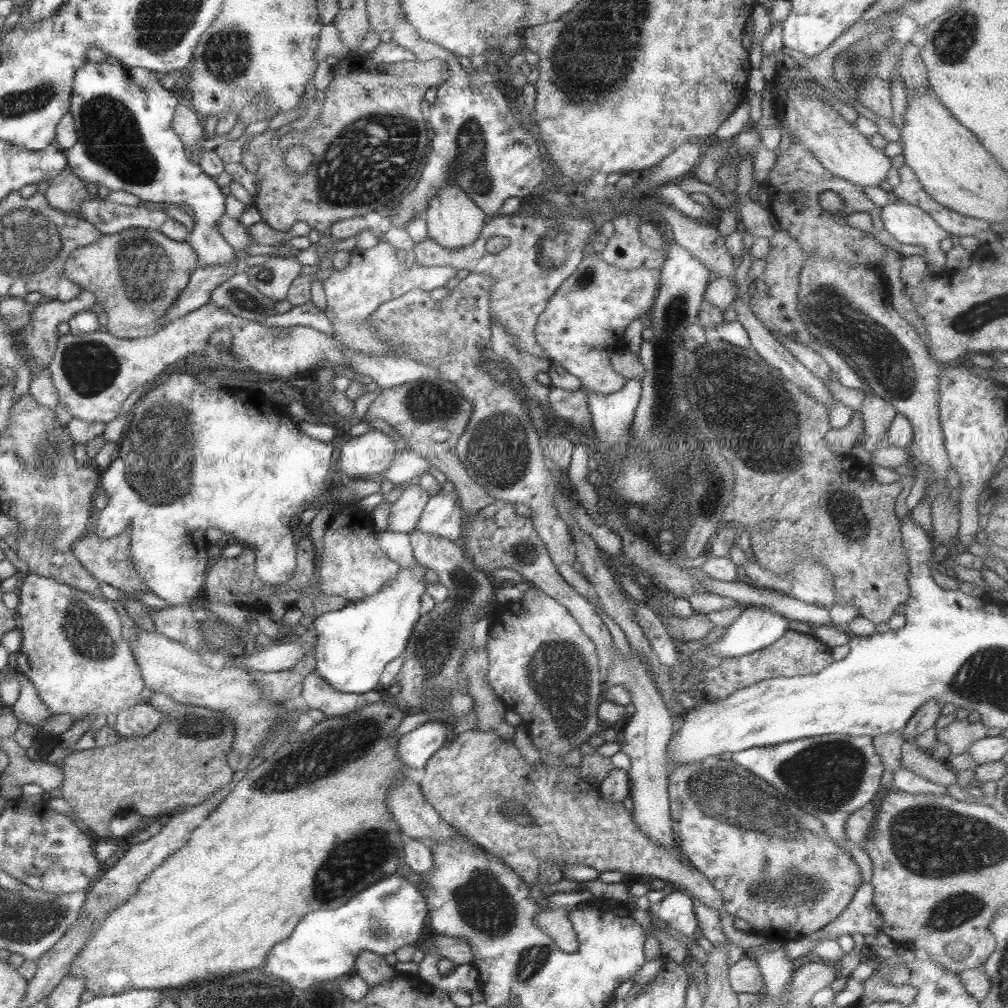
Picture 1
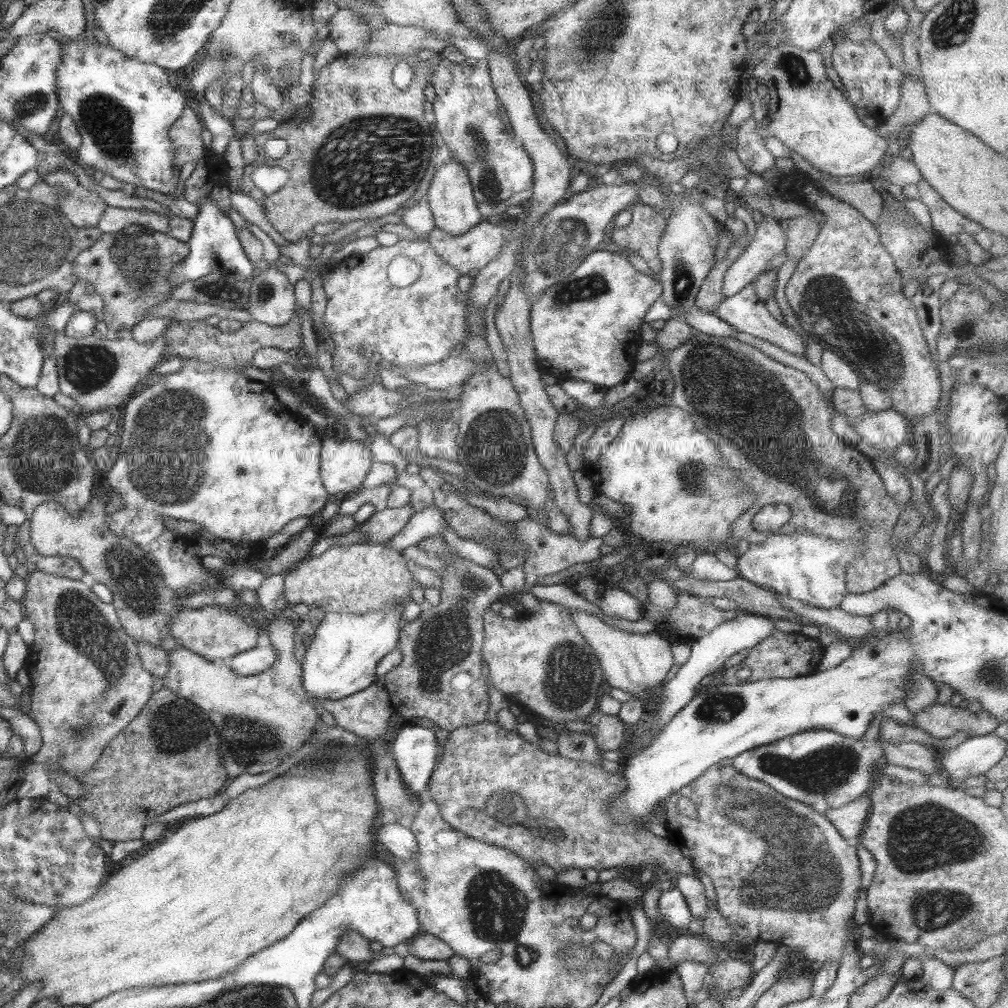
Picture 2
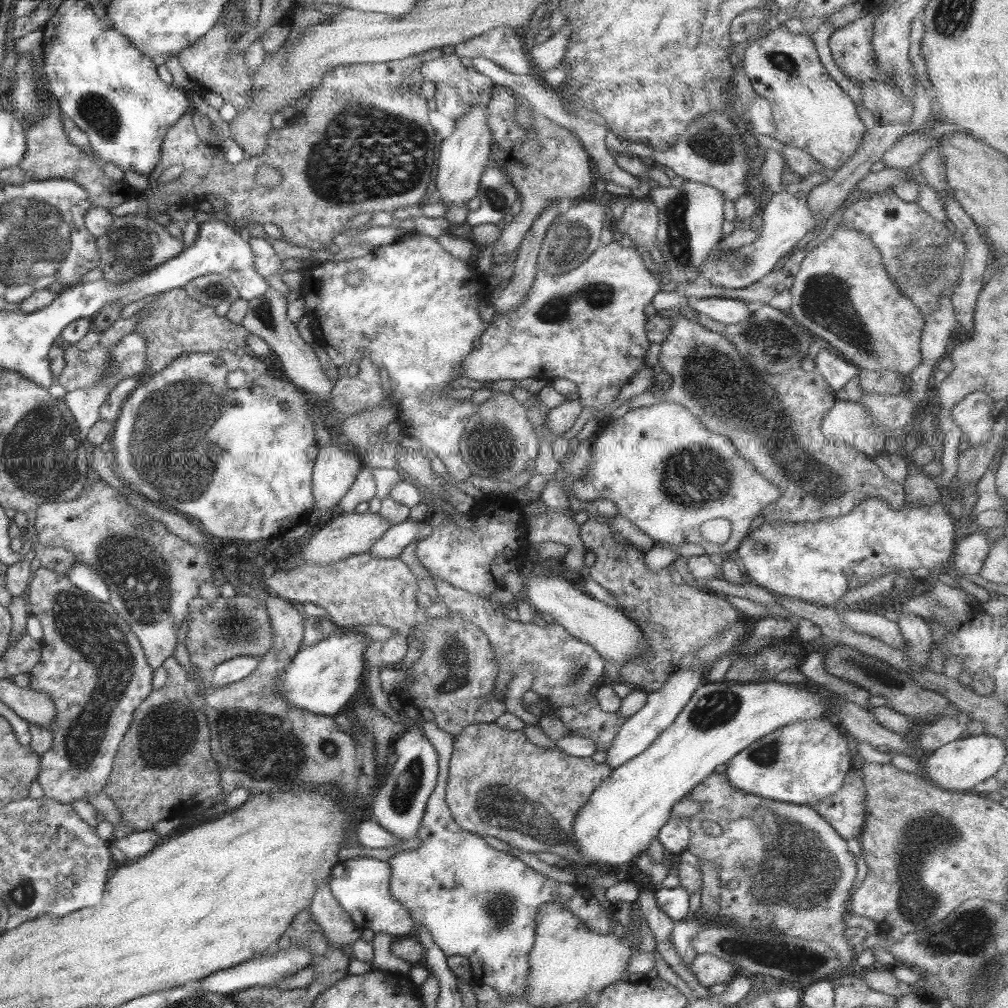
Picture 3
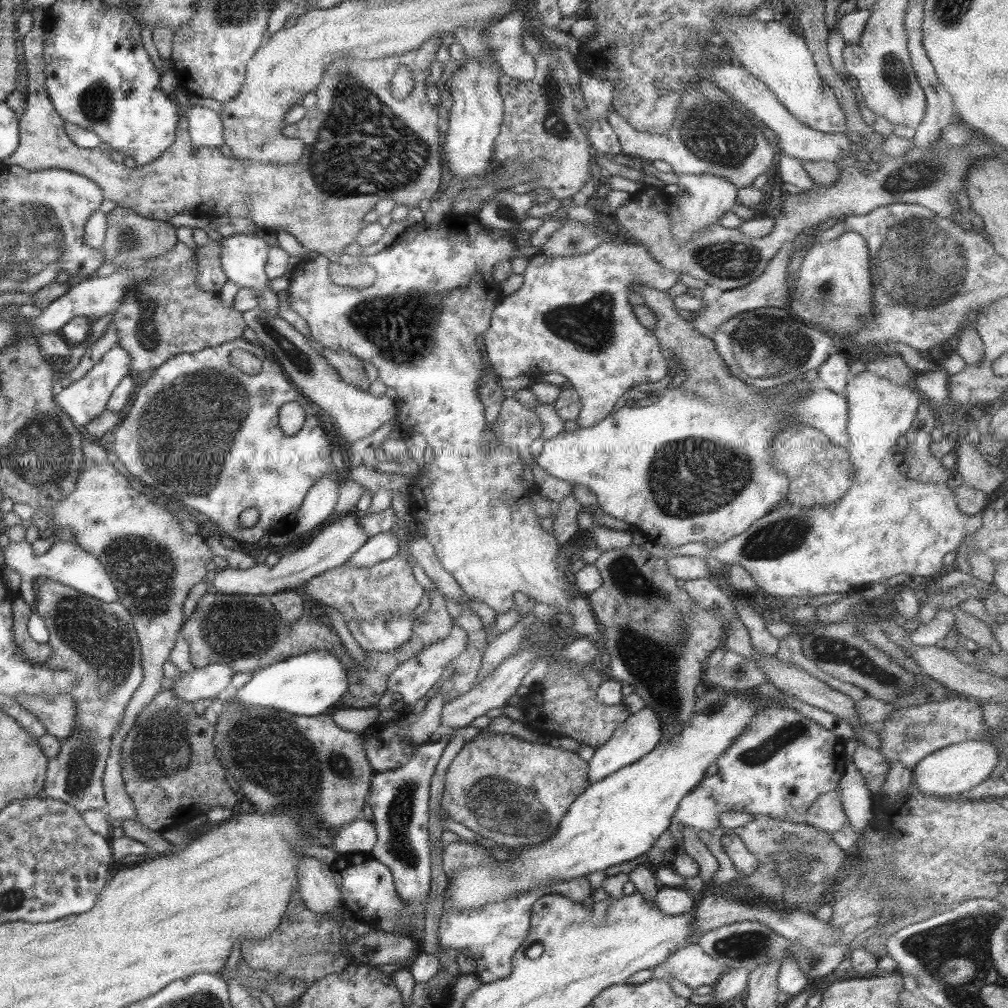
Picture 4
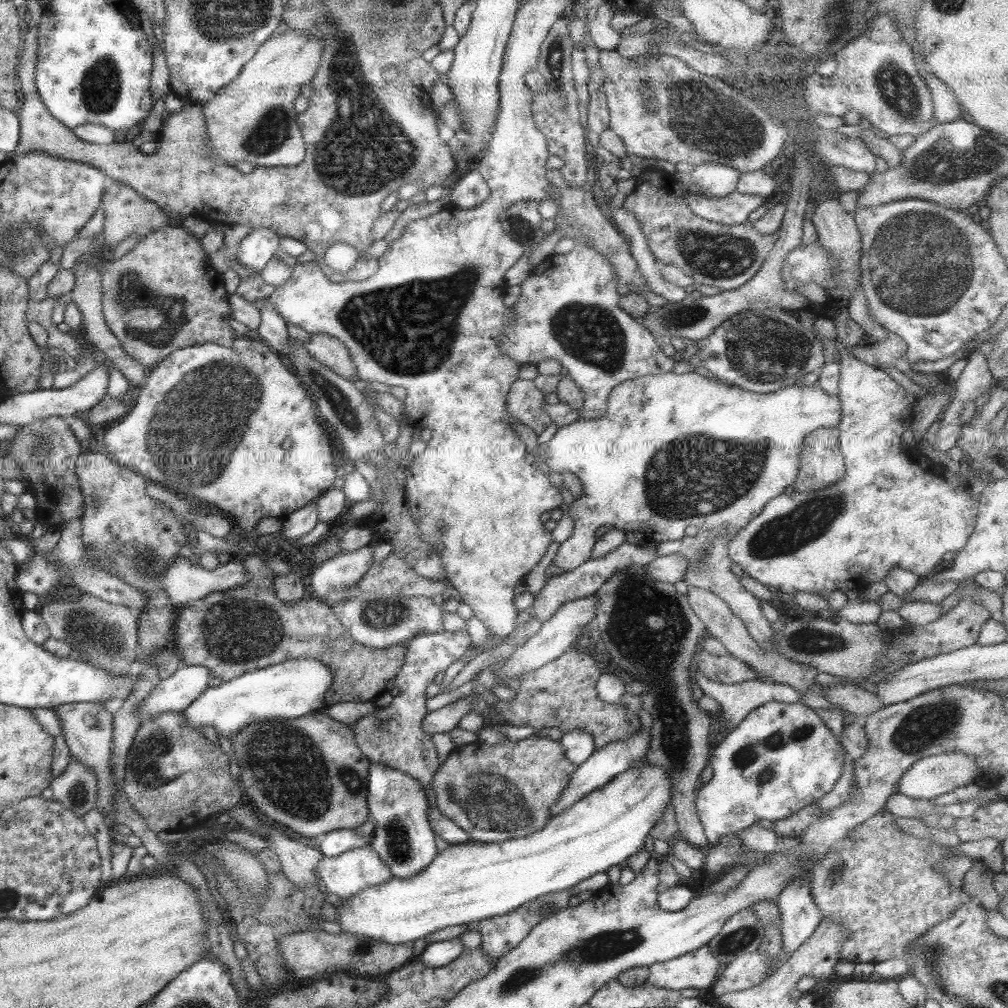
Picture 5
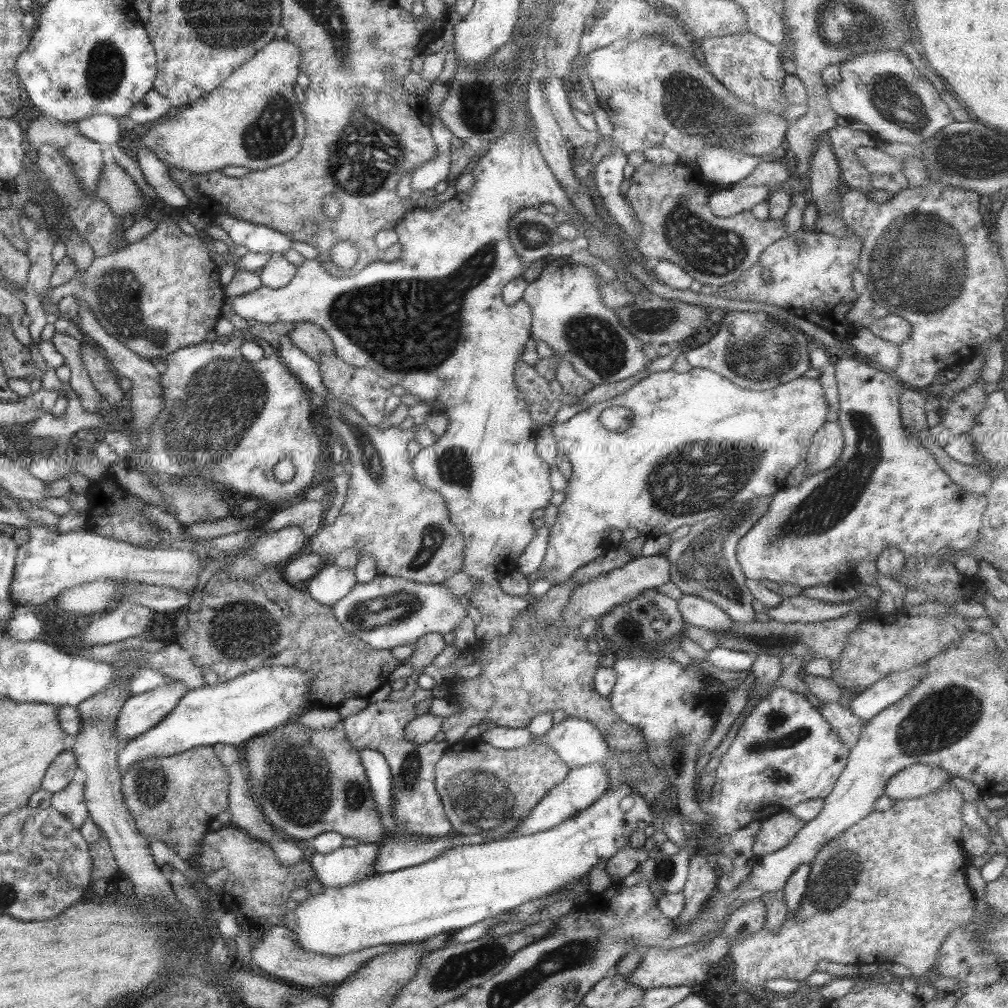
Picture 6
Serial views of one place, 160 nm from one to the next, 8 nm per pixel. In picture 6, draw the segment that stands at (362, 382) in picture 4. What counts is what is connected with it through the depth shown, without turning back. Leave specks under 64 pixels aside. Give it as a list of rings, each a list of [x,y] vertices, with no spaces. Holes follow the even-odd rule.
[[[307,322],[294,324],[294,330],[288,332],[287,336],[297,348],[310,356],[313,361],[318,360],[320,354],[333,351],[330,338],[314,324]]]

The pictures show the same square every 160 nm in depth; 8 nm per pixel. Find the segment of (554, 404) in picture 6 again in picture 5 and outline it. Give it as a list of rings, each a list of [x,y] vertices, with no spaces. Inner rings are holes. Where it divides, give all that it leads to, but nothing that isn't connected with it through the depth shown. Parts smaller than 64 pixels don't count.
[[[515,379],[506,394],[505,411],[517,423],[527,426],[537,436],[550,424],[543,411],[545,397],[534,387],[532,380]]]

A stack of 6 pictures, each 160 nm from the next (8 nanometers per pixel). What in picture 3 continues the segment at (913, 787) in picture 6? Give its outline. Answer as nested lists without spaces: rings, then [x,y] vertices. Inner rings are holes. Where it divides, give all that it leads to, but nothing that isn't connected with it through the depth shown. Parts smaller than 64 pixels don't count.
[[[980,734],[952,740],[931,751],[931,755],[925,760],[925,778],[929,780],[928,783],[943,790],[960,793],[974,791],[977,784],[991,777],[1001,766],[1005,753],[1003,740],[991,735]]]

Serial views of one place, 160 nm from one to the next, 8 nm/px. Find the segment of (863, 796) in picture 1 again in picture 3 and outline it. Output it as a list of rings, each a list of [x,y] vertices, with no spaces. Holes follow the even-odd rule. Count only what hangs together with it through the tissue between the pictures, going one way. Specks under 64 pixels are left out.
[[[819,719],[786,724],[783,728],[754,740],[728,760],[723,775],[726,782],[738,791],[782,803],[813,807],[820,800],[835,794],[852,769],[851,756],[842,731],[832,720]]]

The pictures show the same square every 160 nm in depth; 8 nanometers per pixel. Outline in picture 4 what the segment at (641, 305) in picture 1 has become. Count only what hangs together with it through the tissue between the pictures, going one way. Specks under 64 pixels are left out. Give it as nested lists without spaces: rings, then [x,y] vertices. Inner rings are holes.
[[[614,238],[613,241],[598,244],[591,252],[579,255],[576,254],[575,256],[548,257],[534,251],[528,258],[527,265],[522,272],[522,286],[513,293],[503,296],[493,307],[492,316],[491,319],[489,319],[490,325],[482,334],[487,360],[489,360],[493,372],[498,378],[517,378],[517,376],[527,376],[534,380],[538,375],[547,372],[561,374],[561,376],[567,380],[566,386],[573,389],[579,398],[580,410],[577,419],[575,419],[574,422],[577,424],[578,428],[591,427],[597,424],[597,422],[600,422],[601,419],[605,419],[605,416],[612,412],[614,404],[628,389],[636,387],[642,382],[657,382],[657,380],[662,380],[663,376],[666,375],[667,359],[660,353],[661,346],[658,344],[654,334],[649,329],[639,324],[637,317],[633,314],[631,304],[627,301],[627,296],[631,294],[632,280],[634,280],[636,284],[646,286],[646,288],[667,291],[671,286],[679,282],[678,275],[677,272],[667,270],[656,260],[653,260],[653,257],[647,252],[645,247],[636,244],[616,244]]]

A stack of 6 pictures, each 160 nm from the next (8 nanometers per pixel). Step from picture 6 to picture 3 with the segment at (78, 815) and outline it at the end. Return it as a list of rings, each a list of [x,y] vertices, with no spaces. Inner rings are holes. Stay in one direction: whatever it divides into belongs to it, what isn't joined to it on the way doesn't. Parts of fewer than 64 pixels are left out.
[[[40,566],[31,572],[24,594],[28,614],[37,618],[42,630],[39,642],[41,653],[28,672],[27,688],[44,692],[55,709],[48,726],[51,744],[43,754],[38,755],[38,773],[34,779],[45,797],[61,804],[71,804],[102,790],[112,767],[113,755],[128,729],[133,711],[153,691],[153,669],[147,664],[135,635],[111,605],[99,602],[73,586],[65,575]]]

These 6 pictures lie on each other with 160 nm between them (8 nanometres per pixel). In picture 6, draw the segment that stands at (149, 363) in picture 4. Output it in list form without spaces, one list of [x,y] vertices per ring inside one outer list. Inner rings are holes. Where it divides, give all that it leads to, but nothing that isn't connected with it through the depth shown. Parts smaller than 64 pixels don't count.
[[[164,217],[159,220],[156,227],[140,238],[137,242],[128,245],[121,245],[120,248],[109,254],[94,257],[91,264],[82,272],[80,276],[73,277],[69,282],[60,284],[52,288],[48,293],[48,301],[50,304],[57,304],[62,298],[73,297],[77,300],[79,305],[85,305],[90,308],[94,319],[111,335],[114,339],[122,342],[131,352],[137,353],[141,358],[159,358],[159,356],[166,356],[170,352],[176,351],[178,348],[199,344],[205,339],[205,334],[214,330],[215,322],[222,318],[221,306],[223,306],[227,296],[224,294],[224,287],[219,284],[218,266],[213,263],[212,259],[207,253],[205,244],[197,235],[187,235],[179,230],[171,217]]]

